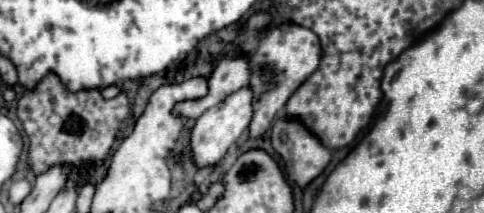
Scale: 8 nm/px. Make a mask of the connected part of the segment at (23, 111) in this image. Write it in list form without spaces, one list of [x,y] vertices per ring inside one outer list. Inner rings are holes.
[[[48,74],[34,90],[24,92],[24,96],[18,100],[18,120],[22,122],[22,128],[30,138],[30,150],[28,150],[28,166],[30,166],[30,170],[38,176],[38,174],[46,172],[52,166],[70,164],[70,166],[74,166],[78,170],[80,178],[84,180],[96,166],[100,166],[108,158],[108,152],[110,152],[110,148],[114,144],[118,126],[126,116],[128,116],[128,98],[126,98],[126,94],[120,92],[116,98],[104,100],[98,90],[68,92],[62,86],[62,82],[60,82],[60,78],[56,74]],[[52,116],[56,116],[58,120],[56,122],[50,120]]]

